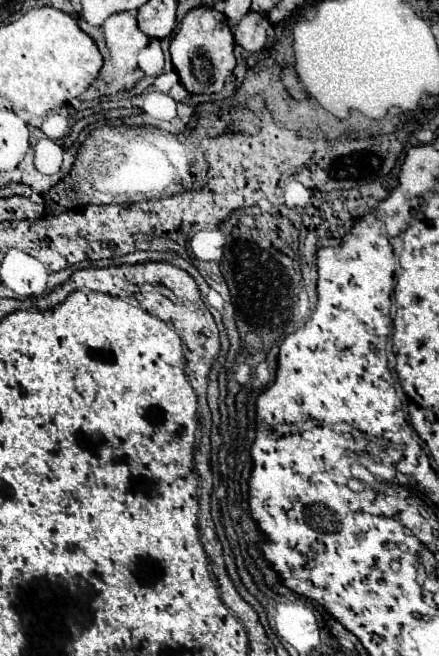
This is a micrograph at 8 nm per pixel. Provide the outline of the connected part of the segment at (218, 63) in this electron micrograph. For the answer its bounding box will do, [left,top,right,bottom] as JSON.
[170,7,236,95]

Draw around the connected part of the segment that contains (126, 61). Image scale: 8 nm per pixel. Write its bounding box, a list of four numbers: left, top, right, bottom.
[102,13,148,73]

